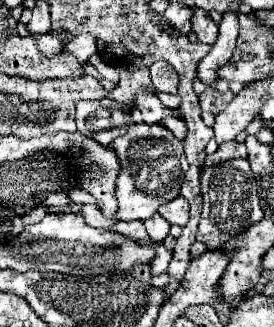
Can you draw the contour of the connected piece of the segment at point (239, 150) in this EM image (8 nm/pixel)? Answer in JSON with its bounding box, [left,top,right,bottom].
[201,142,247,170]

